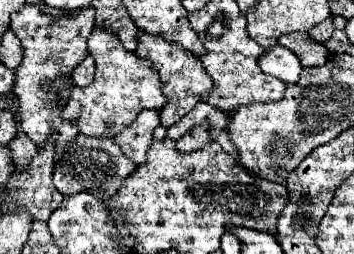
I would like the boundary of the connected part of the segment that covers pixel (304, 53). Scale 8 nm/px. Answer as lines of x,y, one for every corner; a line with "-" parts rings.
292,32
292,34
284,34
282,38
278,38
278,44
286,46
288,50
292,50
298,58
300,64
304,68
314,68
314,66
324,66
328,60
328,50
324,48
324,44
312,42
308,38
308,34
304,32

